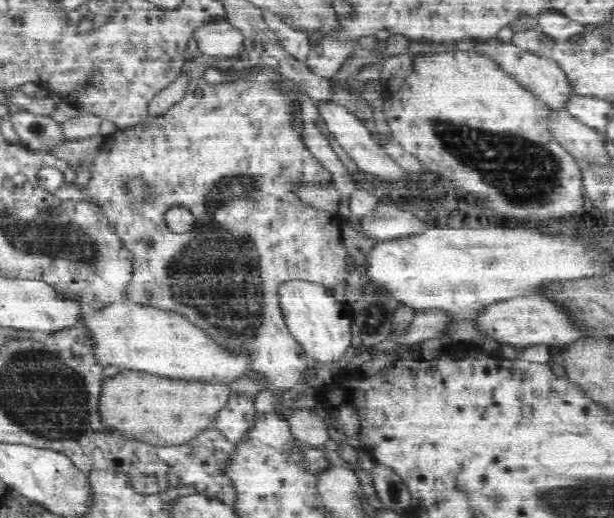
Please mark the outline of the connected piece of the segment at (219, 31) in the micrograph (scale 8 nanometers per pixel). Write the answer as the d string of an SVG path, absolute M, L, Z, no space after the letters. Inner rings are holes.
M226 18L206 21L195 30L200 54L210 57L239 59L245 40L243 32L230 24Z

